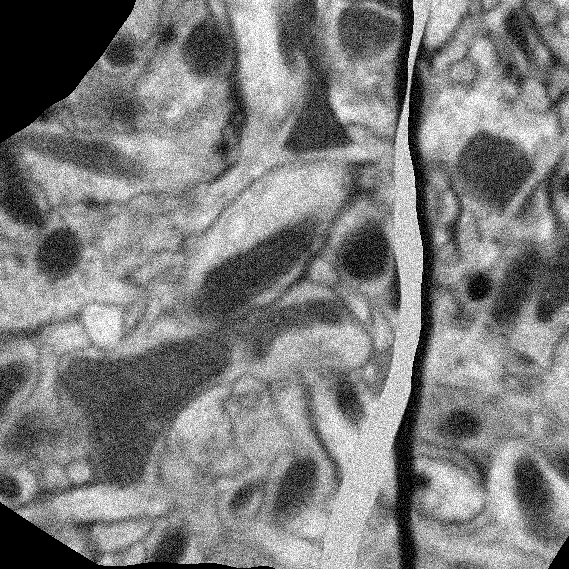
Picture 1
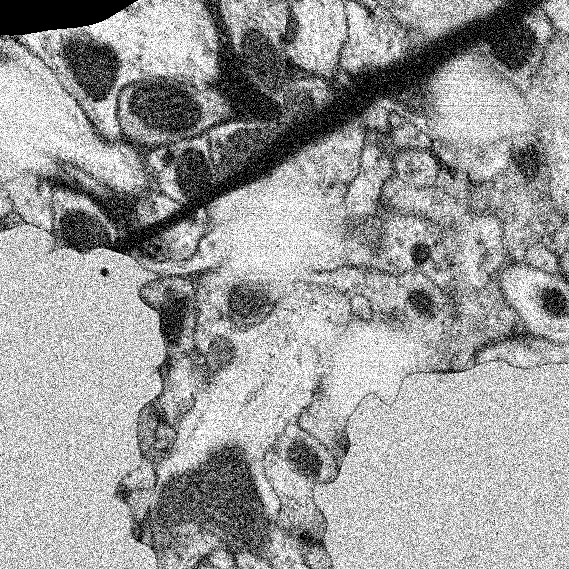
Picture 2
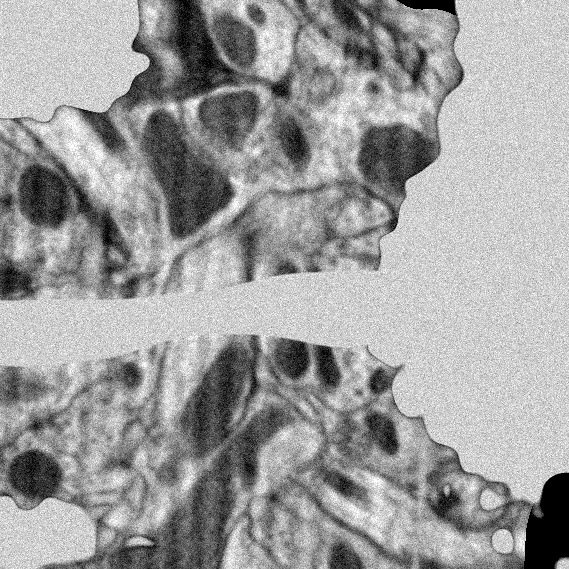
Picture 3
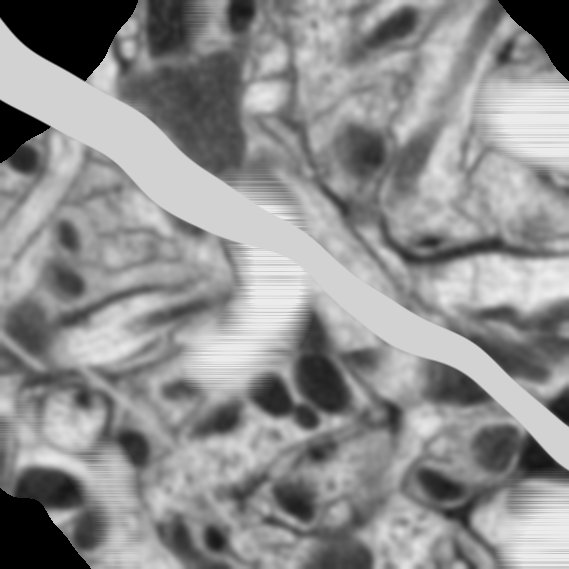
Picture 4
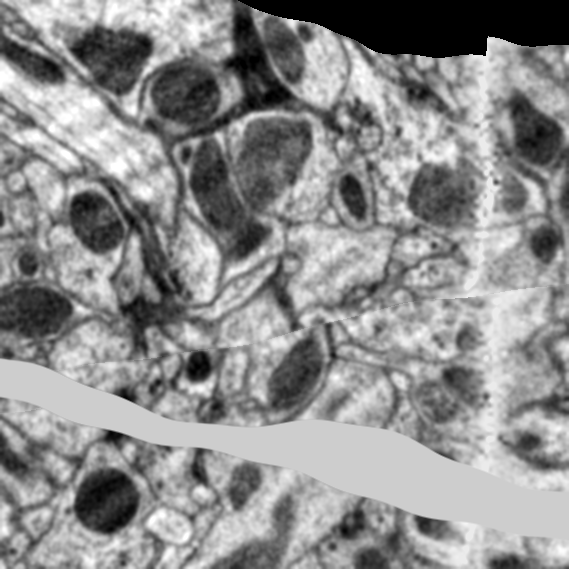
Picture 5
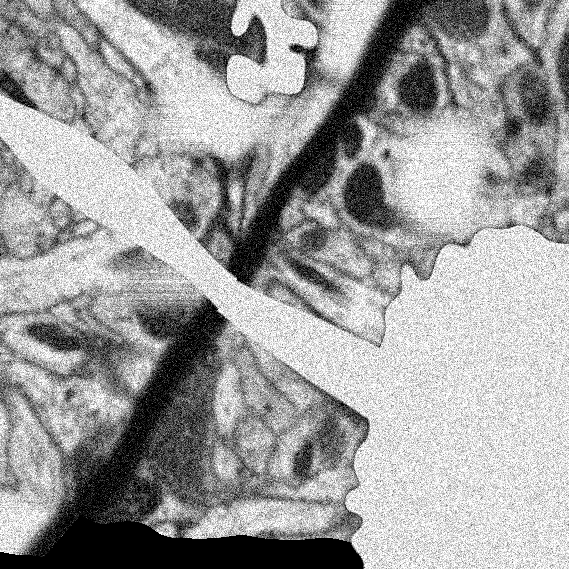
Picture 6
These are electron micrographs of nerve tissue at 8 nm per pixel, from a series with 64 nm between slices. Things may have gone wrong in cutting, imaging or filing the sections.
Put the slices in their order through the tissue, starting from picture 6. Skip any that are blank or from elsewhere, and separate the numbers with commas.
6, 4, 1, 3, 5, 2

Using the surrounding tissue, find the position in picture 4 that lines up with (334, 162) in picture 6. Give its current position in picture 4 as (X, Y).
(308, 391)

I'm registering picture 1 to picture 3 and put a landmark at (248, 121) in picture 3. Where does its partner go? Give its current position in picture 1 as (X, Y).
(378, 49)

